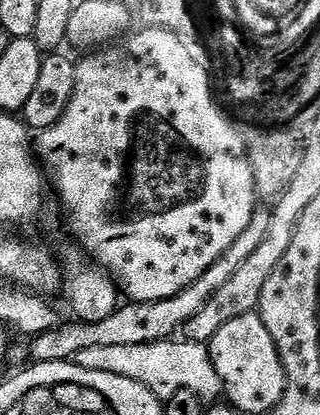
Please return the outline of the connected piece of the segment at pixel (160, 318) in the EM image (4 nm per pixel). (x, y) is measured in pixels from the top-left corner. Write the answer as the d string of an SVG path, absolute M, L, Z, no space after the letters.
M264 206L255 207L252 220L248 228L242 232L221 258L206 269L188 288L181 290L174 297L168 297L160 301L131 302L127 301L112 311L107 318L99 322L84 322L73 320L65 326L59 324L53 330L46 330L37 335L34 342L34 358L39 362L64 362L73 360L76 352L83 348L100 348L102 345L138 344L148 342L165 341L177 329L178 331L186 324L187 320L200 312L200 308L220 290L225 283L236 272L251 254L259 248L267 237L270 225L270 210Z

